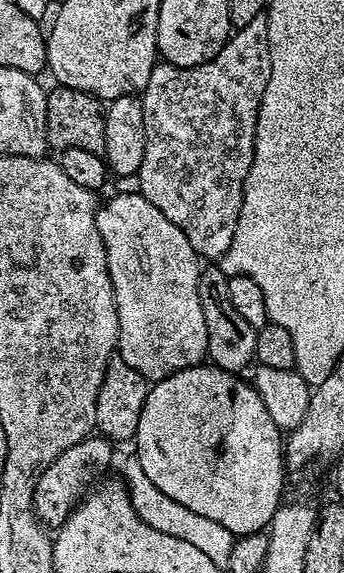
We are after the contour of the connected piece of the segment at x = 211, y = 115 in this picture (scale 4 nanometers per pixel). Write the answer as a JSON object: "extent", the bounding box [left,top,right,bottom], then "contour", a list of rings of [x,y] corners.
{"extent":[136,16,272,259],"contour":[[[260,16],[252,19],[248,27],[231,32],[229,41],[208,63],[191,69],[181,69],[169,63],[155,64],[140,94],[146,142],[144,163],[140,163],[136,174],[137,188],[143,197],[160,207],[180,231],[184,231],[199,258],[220,259],[232,243],[242,206],[242,182],[254,158],[256,119],[264,99],[264,87],[268,87],[268,75],[272,75],[268,23],[265,16]]]}

